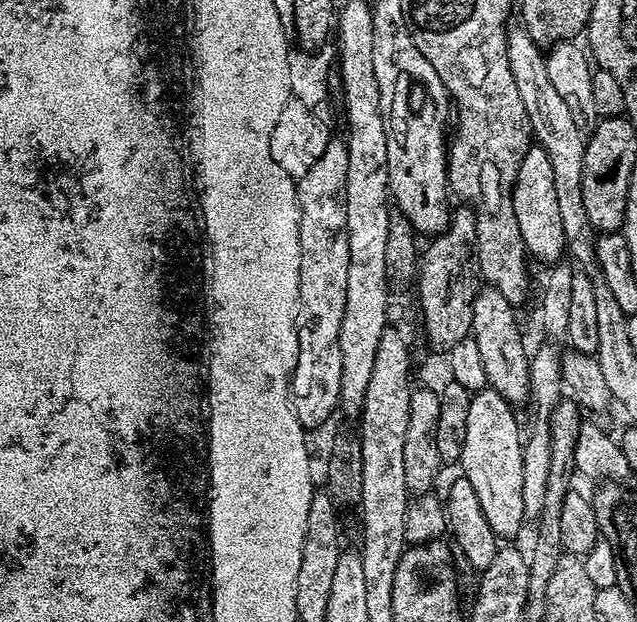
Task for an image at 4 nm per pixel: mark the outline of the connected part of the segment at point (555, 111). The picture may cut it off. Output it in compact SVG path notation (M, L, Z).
M516 25L508 30L507 52L509 67L513 69L513 81L517 81L521 101L525 104L525 113L531 122L534 142L543 147L545 153L549 153L549 162L553 165L553 185L557 189L557 205L561 212L561 225L565 229L567 251L575 254L576 264L594 264L597 232L589 217L585 217L583 200L583 154L587 148L584 128L579 127L577 121L573 121L569 105L565 105L565 100L561 93L557 93L553 81L549 81L544 52L529 37L526 27Z

